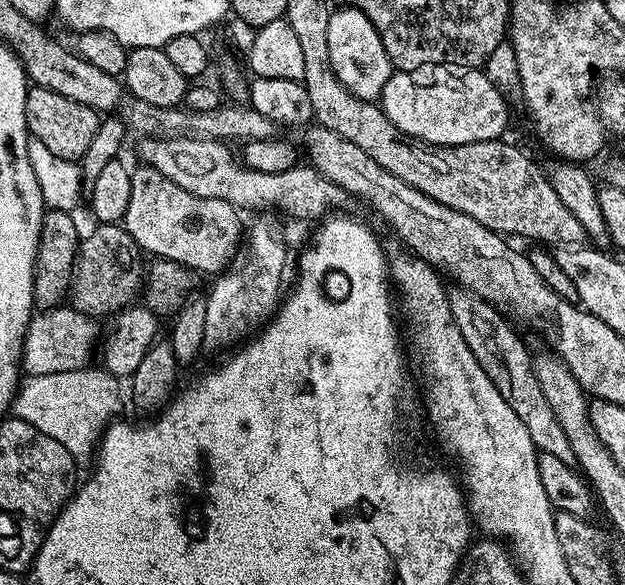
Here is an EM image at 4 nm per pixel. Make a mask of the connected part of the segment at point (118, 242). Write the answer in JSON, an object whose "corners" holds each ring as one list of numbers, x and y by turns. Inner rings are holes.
{"corners":[[123,224,95,226,96,230,92,234,85,236,81,240,80,247,76,251,76,268,72,275,70,286,70,305,93,319,107,318,115,315,121,309,128,308,141,296,142,293,142,250,139,245,134,243,134,239,124,229]]}

